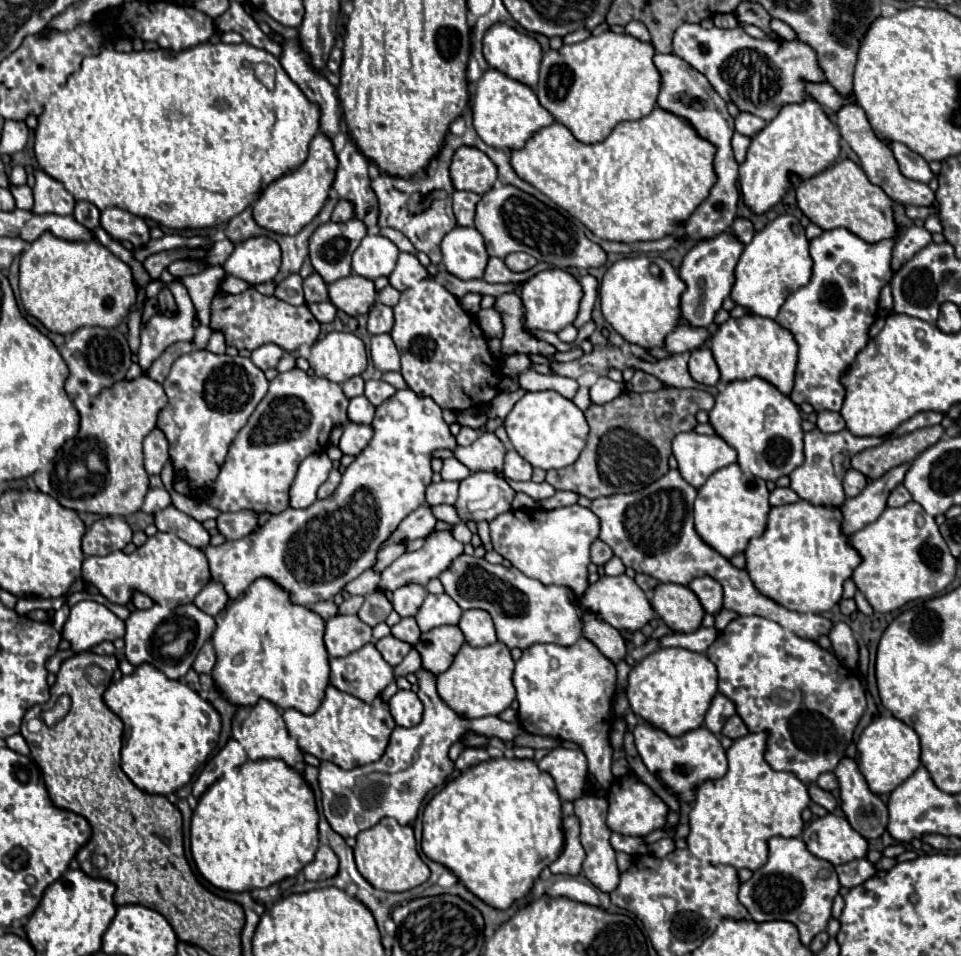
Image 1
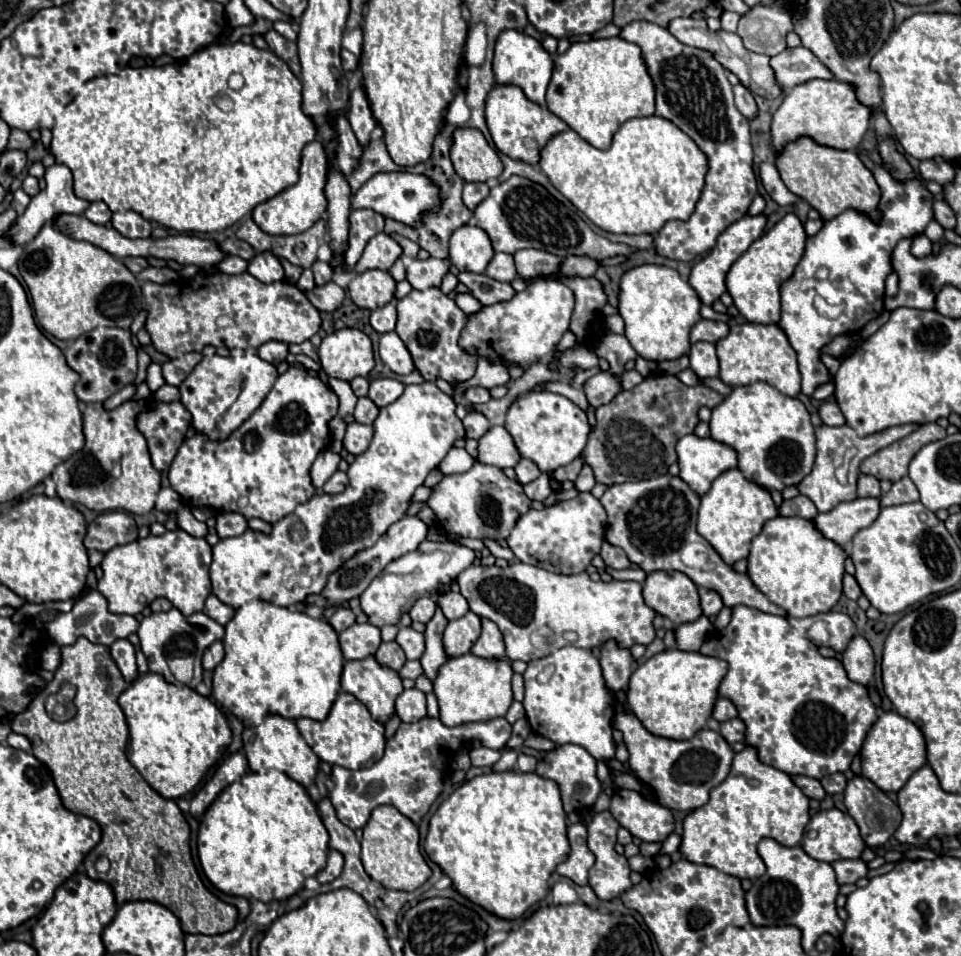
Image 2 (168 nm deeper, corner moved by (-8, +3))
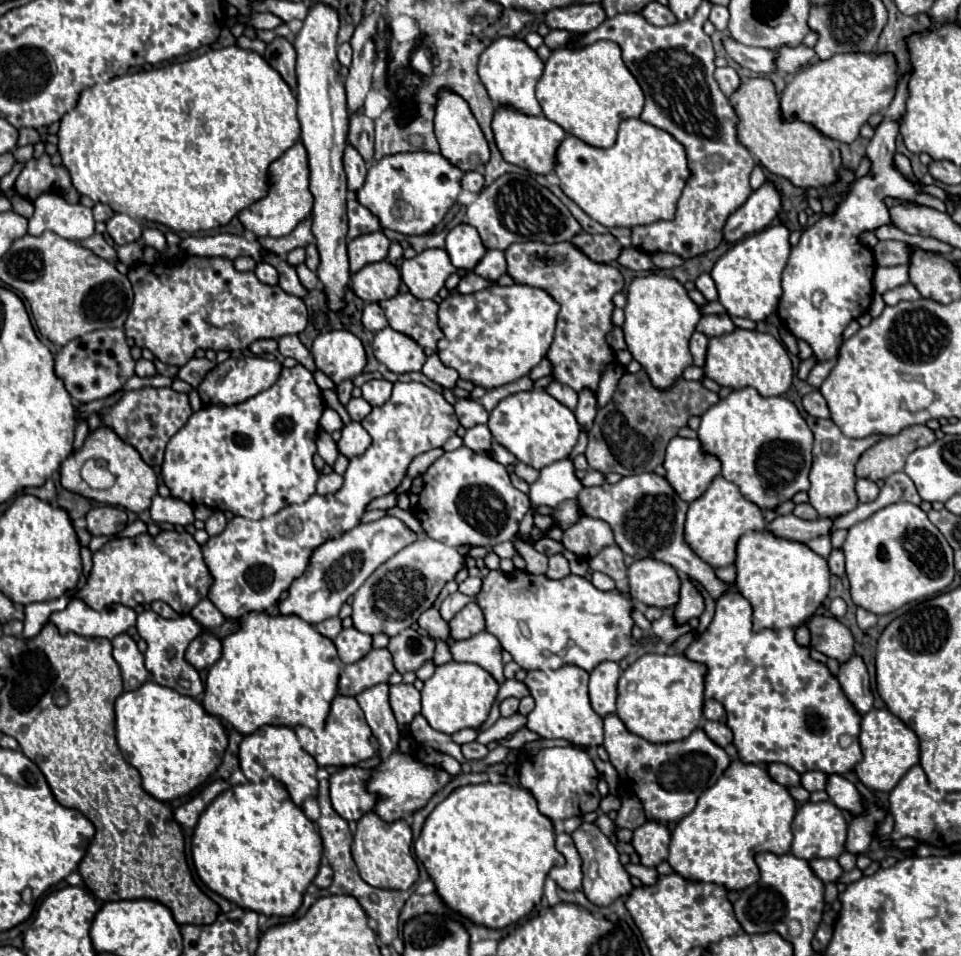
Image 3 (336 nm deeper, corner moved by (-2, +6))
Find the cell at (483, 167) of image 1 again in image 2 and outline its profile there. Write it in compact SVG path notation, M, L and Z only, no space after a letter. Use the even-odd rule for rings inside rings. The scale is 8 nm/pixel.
M459 127L453 131L451 163L463 181L475 181L475 183L487 181L489 177L499 177L499 173L503 171L503 163L497 151L487 143L487 139L479 129L471 129L471 127Z

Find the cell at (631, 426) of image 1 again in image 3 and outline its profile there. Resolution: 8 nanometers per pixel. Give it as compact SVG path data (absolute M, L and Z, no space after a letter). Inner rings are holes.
M645 370L637 374L627 372L619 380L611 402L597 410L593 428L589 430L589 446L585 450L589 468L603 474L617 472L621 476L653 472L655 466L663 464L669 440L677 436L679 428L687 426L689 416L701 416L709 406L717 404L717 400L719 396L703 388L701 382L681 378L671 388L659 390L651 384Z

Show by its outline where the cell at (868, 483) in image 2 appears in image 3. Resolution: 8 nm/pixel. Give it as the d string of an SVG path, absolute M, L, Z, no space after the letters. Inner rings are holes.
M857 480L857 496L859 502L873 502L879 494L879 486L873 480Z

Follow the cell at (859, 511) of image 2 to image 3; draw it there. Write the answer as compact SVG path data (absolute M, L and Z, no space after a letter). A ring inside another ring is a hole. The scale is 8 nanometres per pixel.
M787 514L787 516L775 518L771 524L767 524L767 530L771 530L773 534L777 534L781 538L787 538L787 540L809 542L819 536L831 534L833 522L835 522L833 518L823 518L823 516L819 516L817 520L803 520L793 514Z

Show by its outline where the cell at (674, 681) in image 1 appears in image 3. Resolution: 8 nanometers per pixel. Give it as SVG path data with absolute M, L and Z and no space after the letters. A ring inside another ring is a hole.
M645 654L633 662L619 678L617 716L629 732L649 742L677 742L687 738L703 718L705 666L685 658L685 654Z

